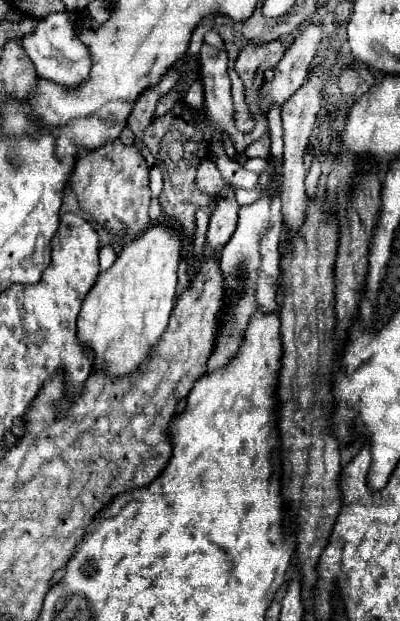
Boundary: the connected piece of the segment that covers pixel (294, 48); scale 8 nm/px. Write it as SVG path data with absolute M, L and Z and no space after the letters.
M309 24L287 48L281 62L275 66L273 82L261 88L261 110L267 112L269 104L283 106L283 102L305 82L307 70L315 58L317 46L323 36L321 24Z

